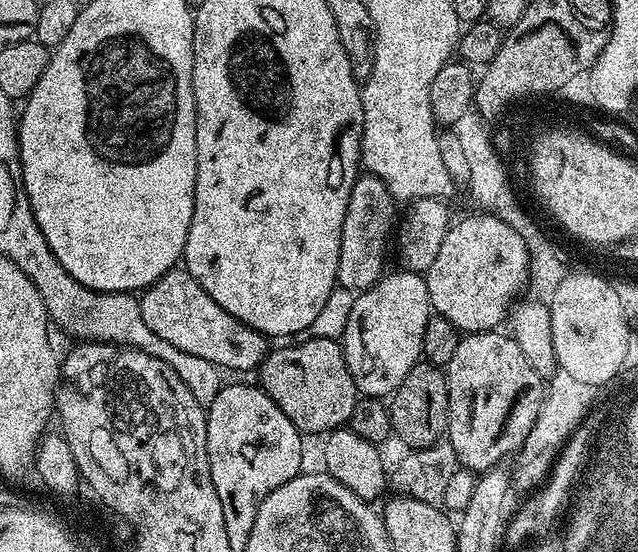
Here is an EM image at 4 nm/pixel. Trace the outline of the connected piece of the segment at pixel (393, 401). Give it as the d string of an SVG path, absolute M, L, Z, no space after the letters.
M422 360L404 376L388 402L390 429L393 437L399 438L406 448L424 449L438 442L446 434L448 420L448 388L445 373L439 367Z

